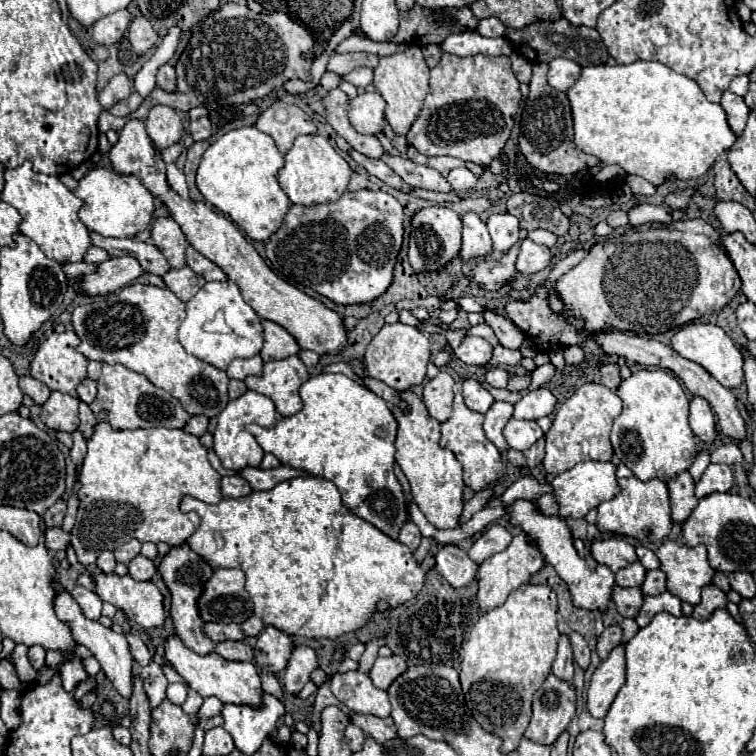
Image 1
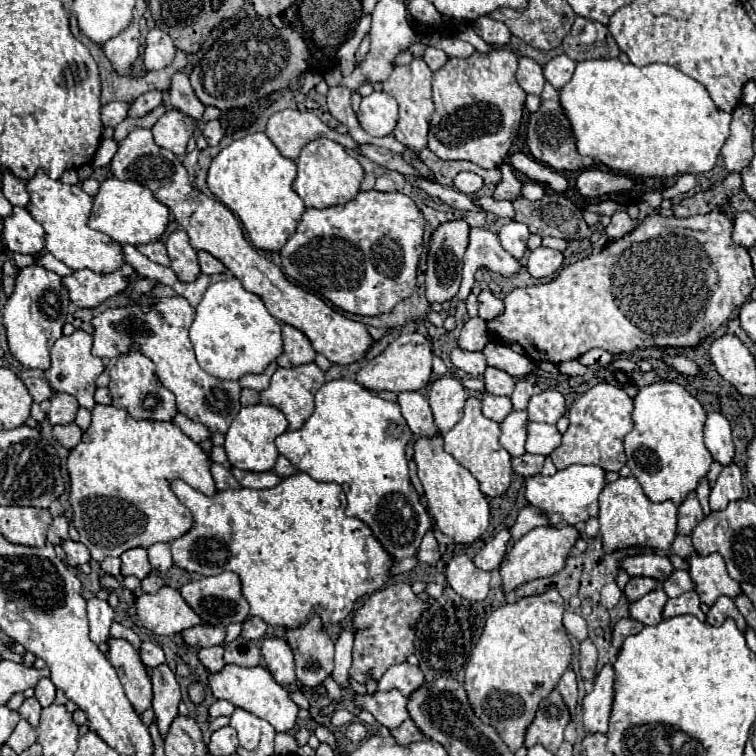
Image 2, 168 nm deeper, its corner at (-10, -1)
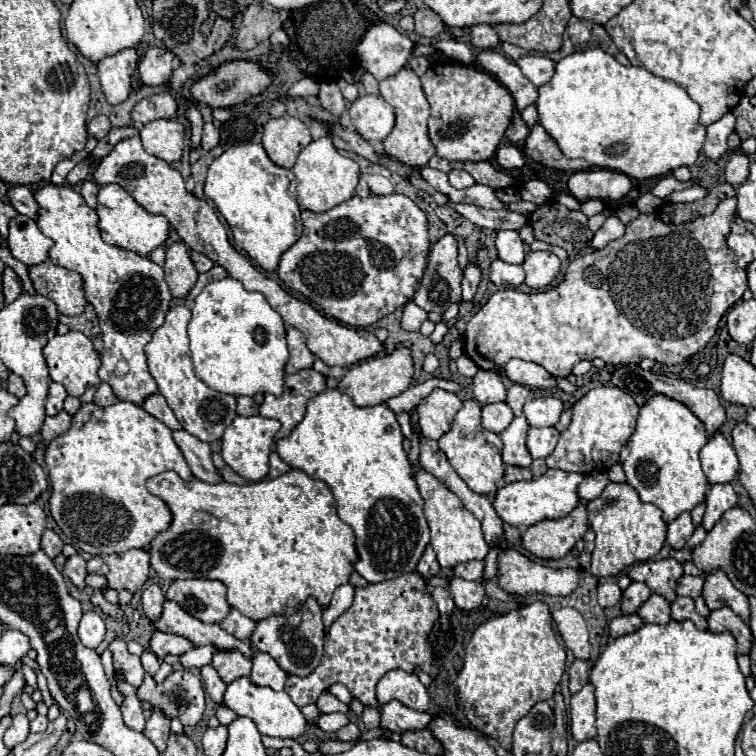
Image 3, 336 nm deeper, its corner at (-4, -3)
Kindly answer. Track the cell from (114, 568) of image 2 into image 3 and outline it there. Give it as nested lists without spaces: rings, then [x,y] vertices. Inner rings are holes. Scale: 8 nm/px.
[[[93,556],[93,558],[87,562],[87,572],[89,572],[89,574],[107,574],[109,568],[107,568],[107,564],[105,564],[105,558]]]

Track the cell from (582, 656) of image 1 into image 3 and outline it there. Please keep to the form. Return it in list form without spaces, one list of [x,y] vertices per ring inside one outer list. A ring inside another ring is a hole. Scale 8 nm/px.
[[[575,660],[569,668],[569,690],[579,692],[589,682],[589,664],[585,660]]]

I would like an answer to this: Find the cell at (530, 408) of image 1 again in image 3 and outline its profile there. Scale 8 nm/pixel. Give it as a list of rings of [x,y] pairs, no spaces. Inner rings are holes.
[[[553,396],[535,398],[523,408],[523,414],[527,416],[529,426],[537,426],[537,428],[555,426],[559,422],[561,412],[563,412],[563,402]]]

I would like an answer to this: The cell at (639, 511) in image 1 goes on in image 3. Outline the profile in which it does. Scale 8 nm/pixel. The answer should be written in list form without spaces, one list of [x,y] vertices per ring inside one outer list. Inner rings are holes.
[[[609,482],[599,498],[587,502],[587,512],[595,532],[595,550],[591,558],[593,576],[613,576],[635,562],[651,560],[665,544],[667,524],[661,520],[661,510],[653,504],[641,502],[635,488],[627,482]]]

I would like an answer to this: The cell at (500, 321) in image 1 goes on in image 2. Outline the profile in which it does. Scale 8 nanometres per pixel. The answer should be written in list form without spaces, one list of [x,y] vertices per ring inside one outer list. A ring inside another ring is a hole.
[[[483,290],[477,298],[479,298],[479,318],[483,318],[485,322],[491,322],[491,318],[503,314],[503,302],[495,298],[491,292]]]

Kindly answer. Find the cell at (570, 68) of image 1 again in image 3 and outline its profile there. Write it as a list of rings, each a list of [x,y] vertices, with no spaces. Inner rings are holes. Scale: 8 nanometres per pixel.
[[[523,56],[519,60],[515,60],[515,64],[521,68],[523,76],[533,82],[535,86],[541,86],[545,82],[551,80],[553,70],[555,70],[555,62],[549,60],[547,56]]]

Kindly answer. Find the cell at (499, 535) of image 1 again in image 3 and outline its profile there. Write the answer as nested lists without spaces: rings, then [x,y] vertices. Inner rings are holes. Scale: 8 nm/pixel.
[[[471,560],[467,564],[457,564],[453,568],[451,578],[463,578],[463,580],[479,580],[483,576],[483,562]]]

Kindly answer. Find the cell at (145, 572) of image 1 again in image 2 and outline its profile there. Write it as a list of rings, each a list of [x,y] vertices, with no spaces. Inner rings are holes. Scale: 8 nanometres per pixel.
[[[151,572],[151,574],[147,574],[143,580],[141,580],[141,588],[145,590],[145,592],[157,592],[161,586],[163,586],[163,578],[159,576],[159,574],[155,574],[155,572]]]

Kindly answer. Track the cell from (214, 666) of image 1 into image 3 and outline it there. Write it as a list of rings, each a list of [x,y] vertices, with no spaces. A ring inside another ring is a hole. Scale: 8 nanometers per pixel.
[[[239,678],[227,686],[225,692],[225,706],[231,708],[237,716],[247,716],[251,718],[259,732],[265,736],[277,736],[277,738],[299,738],[305,728],[307,720],[301,714],[301,710],[291,702],[287,692],[275,692],[271,688],[261,688],[251,684],[249,678]]]

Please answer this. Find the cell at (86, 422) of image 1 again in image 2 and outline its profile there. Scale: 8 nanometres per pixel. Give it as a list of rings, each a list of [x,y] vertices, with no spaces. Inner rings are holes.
[[[75,330],[71,336],[61,336],[51,348],[53,364],[45,372],[45,378],[51,384],[51,388],[55,388],[55,392],[65,392],[65,394],[75,396],[79,406],[83,406],[87,410],[95,408],[95,400],[93,400],[93,394],[97,390],[95,380],[105,370],[103,360],[91,354],[91,346],[93,346],[93,338],[91,338],[91,334],[87,334],[83,330]]]

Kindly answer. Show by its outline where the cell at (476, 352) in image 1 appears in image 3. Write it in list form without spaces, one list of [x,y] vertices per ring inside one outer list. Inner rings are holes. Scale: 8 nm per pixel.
[[[511,360],[505,364],[503,374],[515,382],[515,384],[523,384],[529,388],[557,388],[555,378],[539,364],[535,362],[525,362],[525,360]]]

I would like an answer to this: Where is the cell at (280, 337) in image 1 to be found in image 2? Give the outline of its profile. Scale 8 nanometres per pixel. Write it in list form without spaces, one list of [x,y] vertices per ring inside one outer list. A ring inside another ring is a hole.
[[[283,324],[283,352],[277,358],[279,366],[295,368],[295,366],[313,362],[315,354],[317,352],[313,350],[309,338],[301,330],[297,330],[289,324]]]

